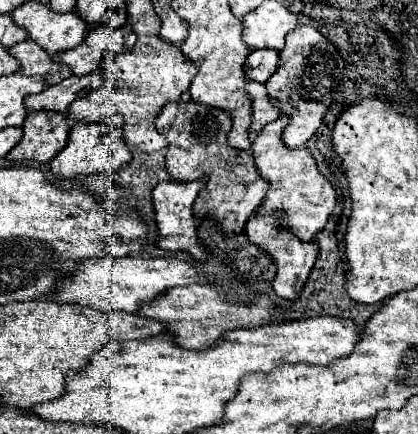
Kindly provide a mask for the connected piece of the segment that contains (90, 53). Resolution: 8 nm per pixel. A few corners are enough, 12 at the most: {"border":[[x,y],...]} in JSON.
{"border":[[98,25],[70,51],[52,55],[74,75],[100,67],[106,51],[132,49],[136,35],[130,27]]}

